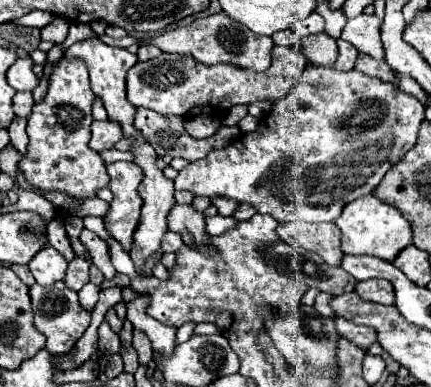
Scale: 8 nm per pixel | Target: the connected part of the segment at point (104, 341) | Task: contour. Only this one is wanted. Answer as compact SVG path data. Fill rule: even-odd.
M104 321L98 329L98 349L104 353L104 355L110 355L110 353L118 353L120 351L120 337L108 327L108 323Z

